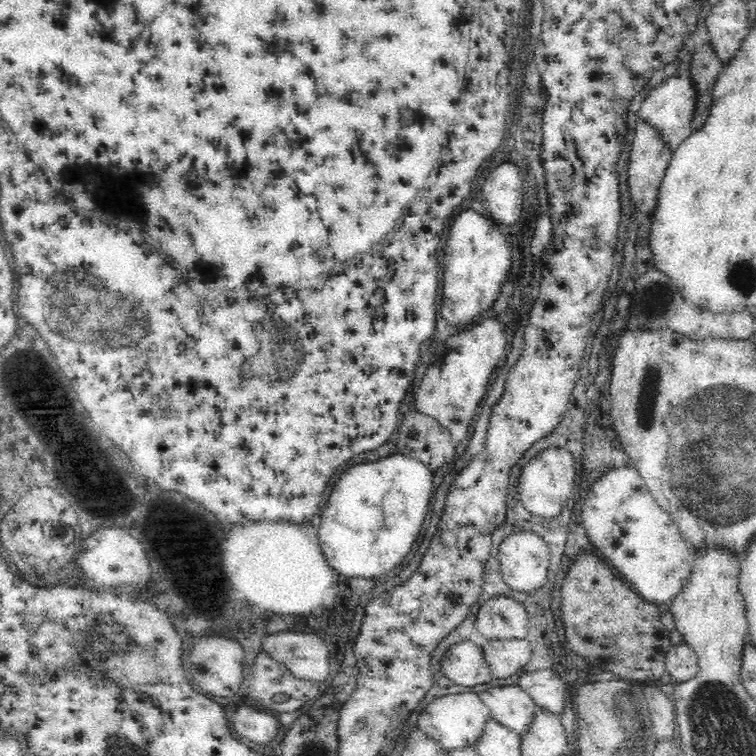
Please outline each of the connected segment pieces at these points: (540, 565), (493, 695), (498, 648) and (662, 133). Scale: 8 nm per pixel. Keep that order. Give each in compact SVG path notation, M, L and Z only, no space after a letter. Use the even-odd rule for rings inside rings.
M516 529L500 543L499 569L511 589L530 592L546 578L550 564L546 542L532 530Z
M492 682L487 690L479 693L482 702L489 708L491 717L500 724L522 734L537 708L532 697L516 684L497 686Z
M527 637L486 639L481 649L493 681L516 675L531 657L531 644Z
M687 73L668 77L648 91L639 108L639 120L649 124L659 134L659 139L668 150L676 150L679 144L692 134L694 130L691 122L695 115L695 89ZM650 92L650 94L648 94Z

